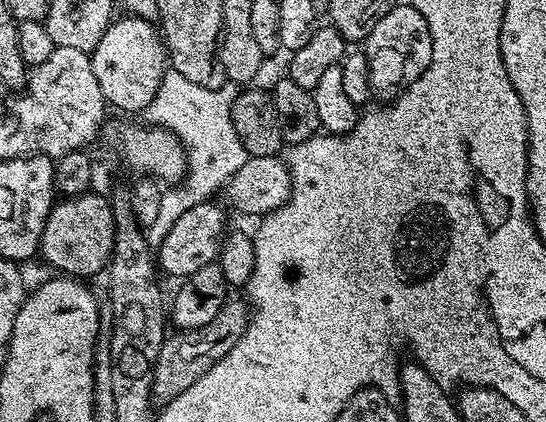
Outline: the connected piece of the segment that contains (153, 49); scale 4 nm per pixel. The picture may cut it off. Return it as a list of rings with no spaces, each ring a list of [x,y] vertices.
[[[115,18],[94,46],[90,55],[92,73],[96,73],[96,81],[100,81],[100,93],[104,93],[111,108],[142,113],[160,88],[162,75],[168,68],[168,56],[162,36],[151,20],[125,18]]]

